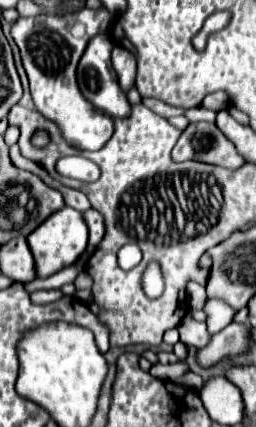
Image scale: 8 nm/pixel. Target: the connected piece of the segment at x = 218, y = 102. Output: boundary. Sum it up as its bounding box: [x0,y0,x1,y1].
[202,92,228,112]

